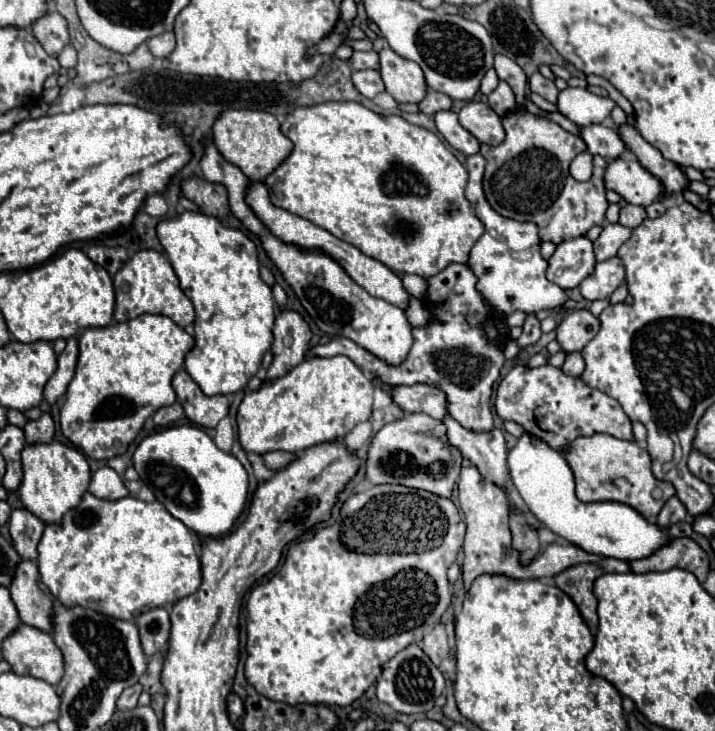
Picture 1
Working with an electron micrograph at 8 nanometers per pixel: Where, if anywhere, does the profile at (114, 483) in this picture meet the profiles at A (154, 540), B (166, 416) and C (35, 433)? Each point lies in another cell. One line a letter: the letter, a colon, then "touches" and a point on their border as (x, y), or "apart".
A: touches (106, 499)
B: apart
C: apart

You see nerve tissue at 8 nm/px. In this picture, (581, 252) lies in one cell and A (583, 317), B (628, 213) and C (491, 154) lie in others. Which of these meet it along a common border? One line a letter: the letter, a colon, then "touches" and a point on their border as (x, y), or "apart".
A: apart
B: apart
C: touches (570, 239)

